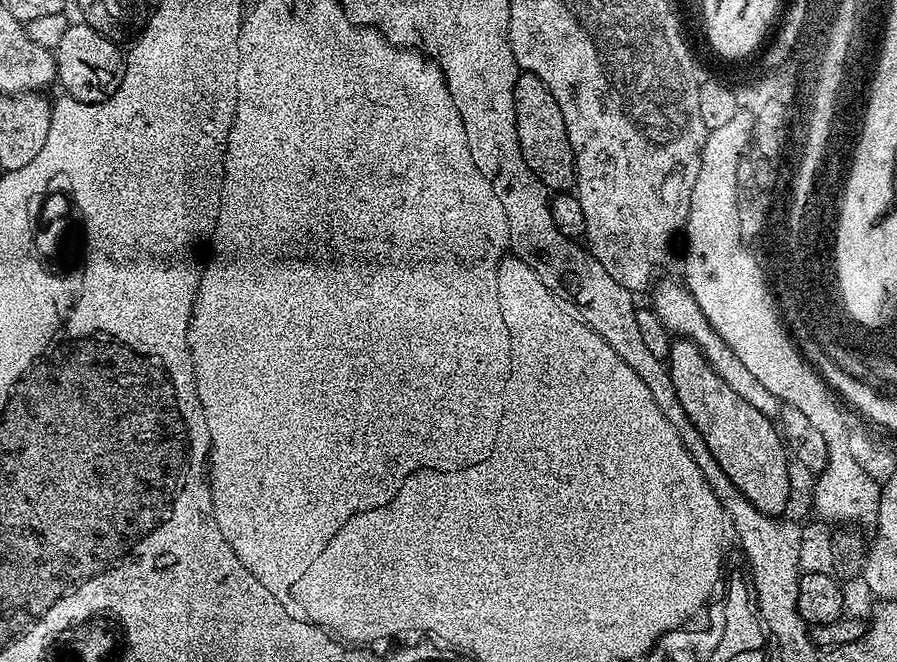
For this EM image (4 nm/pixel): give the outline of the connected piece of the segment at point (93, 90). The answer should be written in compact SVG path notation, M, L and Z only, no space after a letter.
M83 22L69 23L68 29L54 51L54 55L56 57L56 79L59 87L64 87L63 91L67 95L73 96L78 102L86 102L87 104L102 102L106 98L110 98L110 94L114 94L114 90L118 90L118 86L122 82L125 53L113 40L108 39L107 36Z

